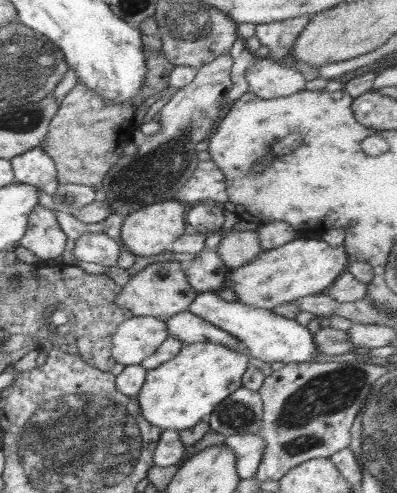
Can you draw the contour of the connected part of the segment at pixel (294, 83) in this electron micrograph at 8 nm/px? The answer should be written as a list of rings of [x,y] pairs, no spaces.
[[[269,58],[255,60],[247,68],[245,77],[248,90],[265,100],[291,96],[305,90],[303,74],[290,64],[278,63]]]

